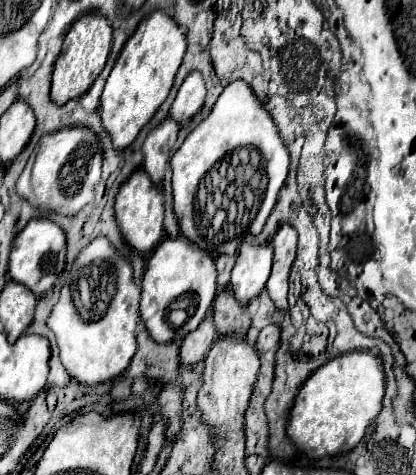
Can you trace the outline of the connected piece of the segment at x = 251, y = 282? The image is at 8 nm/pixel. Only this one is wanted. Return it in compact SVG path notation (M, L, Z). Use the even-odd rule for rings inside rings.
M242 243L236 265L232 269L232 293L240 303L258 297L268 281L272 267L272 247L268 243L254 247Z

